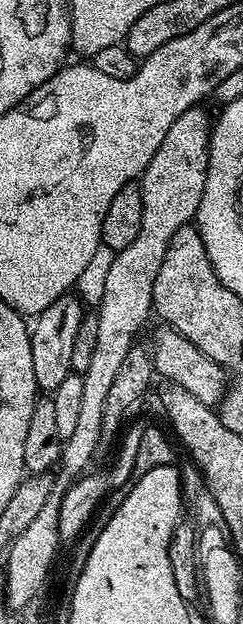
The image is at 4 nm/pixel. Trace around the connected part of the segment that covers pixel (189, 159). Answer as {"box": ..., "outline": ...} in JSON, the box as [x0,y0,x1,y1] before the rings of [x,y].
{"box":[50,108,210,498],"outline":[[[204,108],[182,112],[182,116],[178,116],[178,120],[170,124],[166,140],[158,144],[154,160],[150,160],[139,179],[138,185],[142,192],[142,228],[130,248],[115,251],[110,272],[107,273],[106,288],[98,305],[98,344],[94,347],[90,368],[82,375],[82,408],[79,409],[75,431],[69,439],[62,442],[60,448],[60,475],[52,478],[50,493],[56,494],[56,498],[61,498],[60,494],[66,496],[72,482],[92,466],[92,457],[95,456],[100,442],[102,443],[104,413],[108,407],[110,388],[114,388],[114,376],[118,376],[118,368],[122,368],[126,352],[130,352],[130,348],[137,341],[136,333],[143,328],[148,314],[150,318],[153,313],[154,280],[158,276],[158,268],[162,268],[166,248],[170,248],[174,232],[189,225],[198,212],[202,188],[206,184],[210,137],[210,118],[208,122],[207,112],[200,109]]]}

